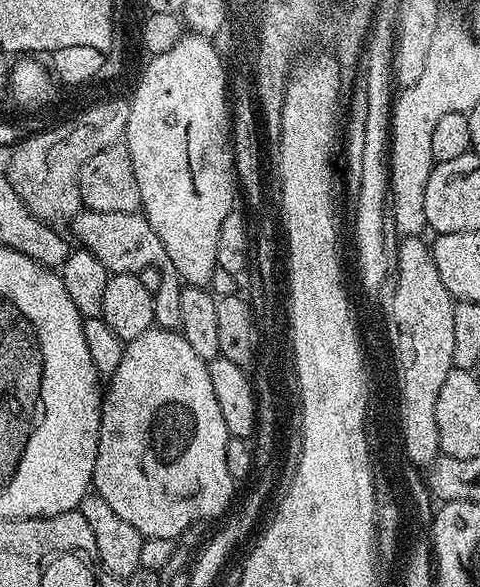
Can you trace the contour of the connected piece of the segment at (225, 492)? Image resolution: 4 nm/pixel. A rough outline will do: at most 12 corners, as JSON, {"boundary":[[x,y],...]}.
{"boundary":[[152,325],[103,393],[94,490],[145,537],[231,503],[208,360]]}

